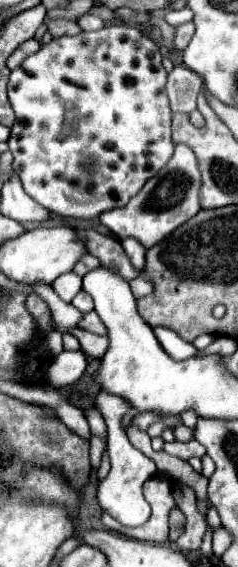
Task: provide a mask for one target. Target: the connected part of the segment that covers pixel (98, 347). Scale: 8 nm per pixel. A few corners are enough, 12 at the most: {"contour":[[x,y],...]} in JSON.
{"contour":[[78,326],[70,328],[80,340],[82,352],[100,362],[108,348],[108,338],[86,332]]}

